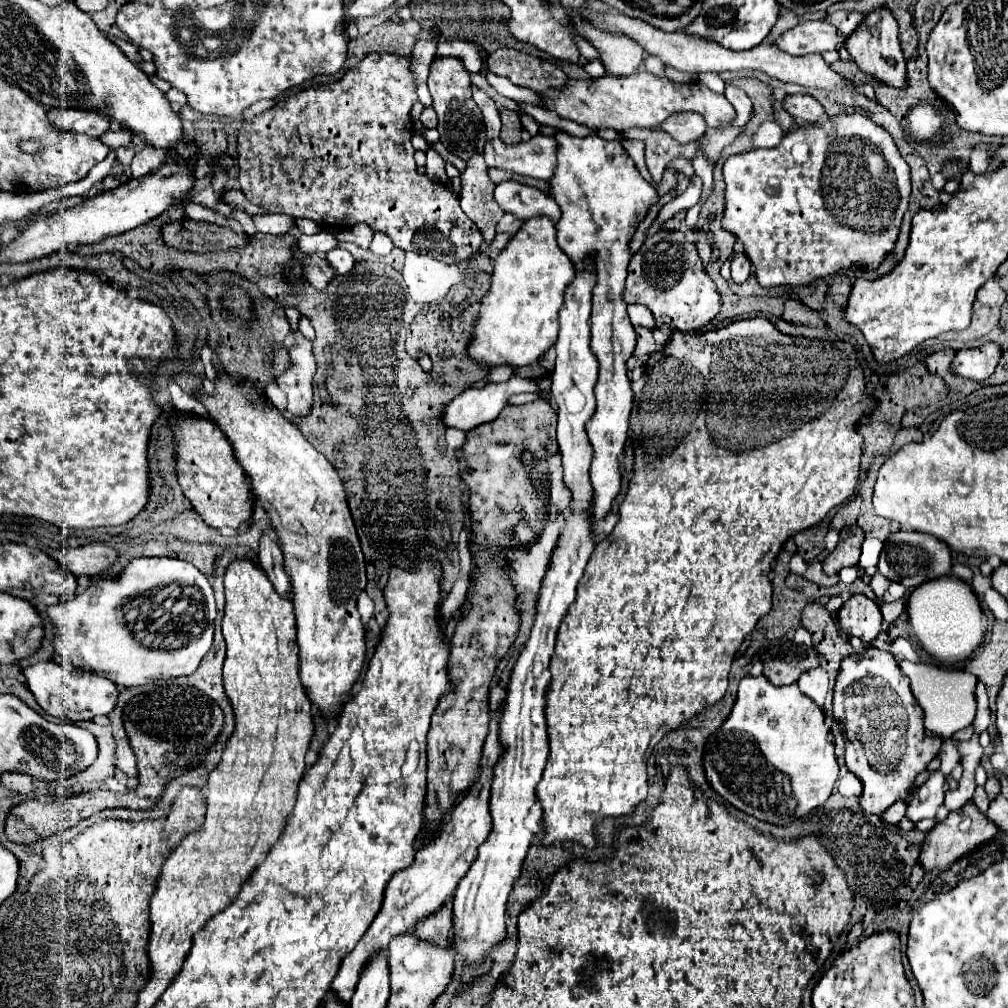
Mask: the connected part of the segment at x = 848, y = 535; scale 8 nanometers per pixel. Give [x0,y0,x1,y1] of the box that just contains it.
[824,526,864,576]

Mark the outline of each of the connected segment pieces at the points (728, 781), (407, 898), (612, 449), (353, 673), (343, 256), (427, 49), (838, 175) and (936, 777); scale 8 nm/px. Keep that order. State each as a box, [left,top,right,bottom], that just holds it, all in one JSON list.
[[704,676,838,826],[330,708,506,1004],[550,132,658,534],[198,370,366,718],[326,248,356,274],[410,38,438,108],[722,114,910,286],[906,764,948,822]]

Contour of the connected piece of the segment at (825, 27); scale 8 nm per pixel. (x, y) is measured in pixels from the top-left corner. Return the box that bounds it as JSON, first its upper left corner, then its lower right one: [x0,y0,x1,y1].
[774,22,846,56]

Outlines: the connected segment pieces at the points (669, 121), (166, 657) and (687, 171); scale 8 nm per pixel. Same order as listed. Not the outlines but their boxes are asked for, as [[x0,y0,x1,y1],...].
[[652,112,708,146],[48,558,216,686],[667,157,695,177]]

